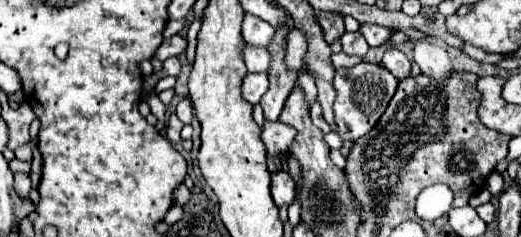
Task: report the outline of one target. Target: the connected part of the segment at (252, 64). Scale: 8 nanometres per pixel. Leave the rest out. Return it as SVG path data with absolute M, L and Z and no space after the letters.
M245 45L243 47L243 59L247 65L247 71L267 71L267 65L271 63L271 55L267 53L267 49L259 49L259 47L251 47Z

